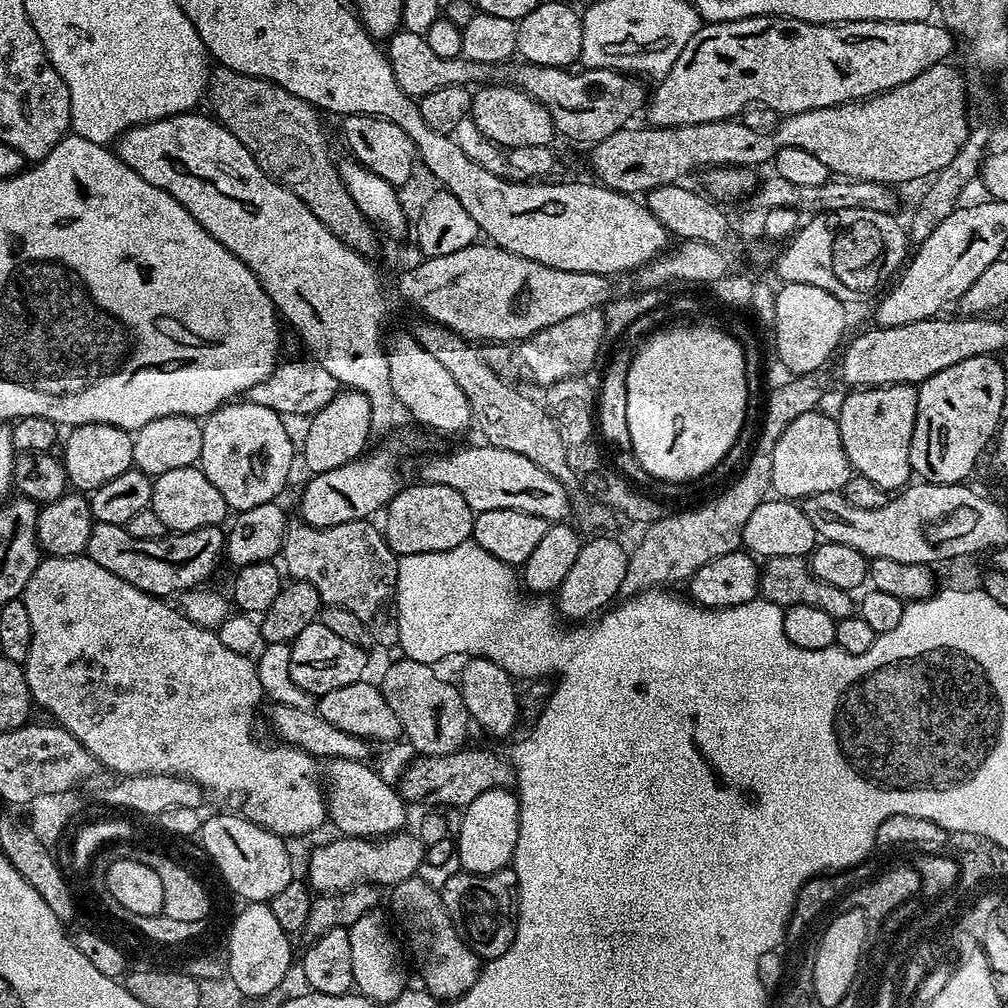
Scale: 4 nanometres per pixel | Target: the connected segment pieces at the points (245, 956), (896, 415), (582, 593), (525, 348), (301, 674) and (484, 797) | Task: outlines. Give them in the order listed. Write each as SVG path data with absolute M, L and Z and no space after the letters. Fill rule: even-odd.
M248 902L243 905L244 909L232 920L232 929L228 932L226 945L232 950L232 974L240 988L243 988L246 998L259 998L273 995L276 987L288 976L292 968L292 944L290 933L278 926L274 919L274 910L268 908L264 902Z
M883 384L880 388L849 391L838 417L842 446L853 473L870 478L889 494L905 487L913 479L910 466L910 442L916 421L917 389L910 384Z
M600 536L597 540L585 539L581 543L578 558L570 574L566 574L566 578L560 583L559 615L569 616L572 619L569 621L572 622L582 622L587 618L595 617L601 610L607 609L620 596L619 586L627 574L629 553L627 547L624 549L618 541L611 540L608 536Z
M599 308L589 312L574 314L574 318L562 318L554 326L536 332L519 345L516 356L524 367L524 372L536 384L547 386L562 382L571 376L583 376L591 373L596 364L596 355L600 352L600 343L606 340L604 314Z
M317 622L306 626L302 634L292 639L290 676L309 697L319 698L330 690L361 683L365 679L364 671L368 668L368 655L365 649L354 646L354 642L346 642L346 638L333 634L332 631L326 630L326 626Z
M491 788L486 794L478 794L474 802L463 809L460 833L454 836L454 852L459 867L473 876L485 876L501 872L512 863L514 846L518 846L518 822L520 821L520 798L507 788Z

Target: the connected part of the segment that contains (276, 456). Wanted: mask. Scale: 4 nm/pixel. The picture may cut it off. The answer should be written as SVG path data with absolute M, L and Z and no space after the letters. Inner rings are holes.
M229 402L203 417L202 454L198 467L214 482L218 494L226 498L229 509L245 512L254 506L271 504L284 488L292 472L292 440L288 437L285 417L266 406L247 402Z

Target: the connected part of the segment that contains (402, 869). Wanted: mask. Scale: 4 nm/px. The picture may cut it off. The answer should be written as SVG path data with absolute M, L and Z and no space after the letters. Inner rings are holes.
M401 830L380 839L359 836L340 836L335 839L321 848L314 849L312 857L308 860L306 883L313 893L348 892L357 884L391 886L398 882L406 882L406 878L417 875L425 867L426 846L419 836L408 830Z

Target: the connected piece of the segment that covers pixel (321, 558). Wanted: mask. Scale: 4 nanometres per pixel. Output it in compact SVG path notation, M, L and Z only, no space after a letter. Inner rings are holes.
M296 518L289 523L284 532L284 547L282 549L282 568L291 579L310 582L314 590L318 590L321 601L325 605L333 604L350 610L370 630L373 641L377 645L388 648L399 645L398 610L396 609L396 587L398 586L398 557L390 550L384 540L383 531L372 525L371 519L351 520L329 528L315 528Z

